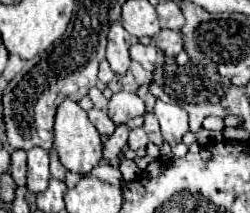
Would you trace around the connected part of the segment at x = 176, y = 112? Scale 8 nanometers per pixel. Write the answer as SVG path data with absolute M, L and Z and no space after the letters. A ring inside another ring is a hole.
M157 101L153 113L161 123L163 141L167 141L171 147L175 147L181 141L181 137L189 131L187 113L179 105L171 105L165 101Z

